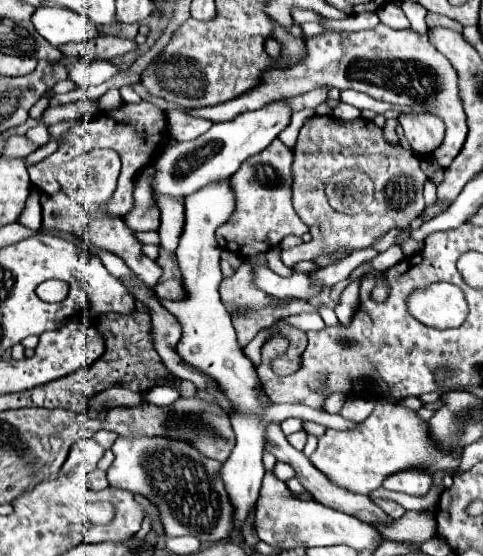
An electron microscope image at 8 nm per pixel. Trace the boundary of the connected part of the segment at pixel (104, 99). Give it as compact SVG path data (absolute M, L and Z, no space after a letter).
M110 89L106 95L102 95L98 99L98 111L110 111L110 109L116 109L120 107L124 101L118 101L118 91L116 89Z

